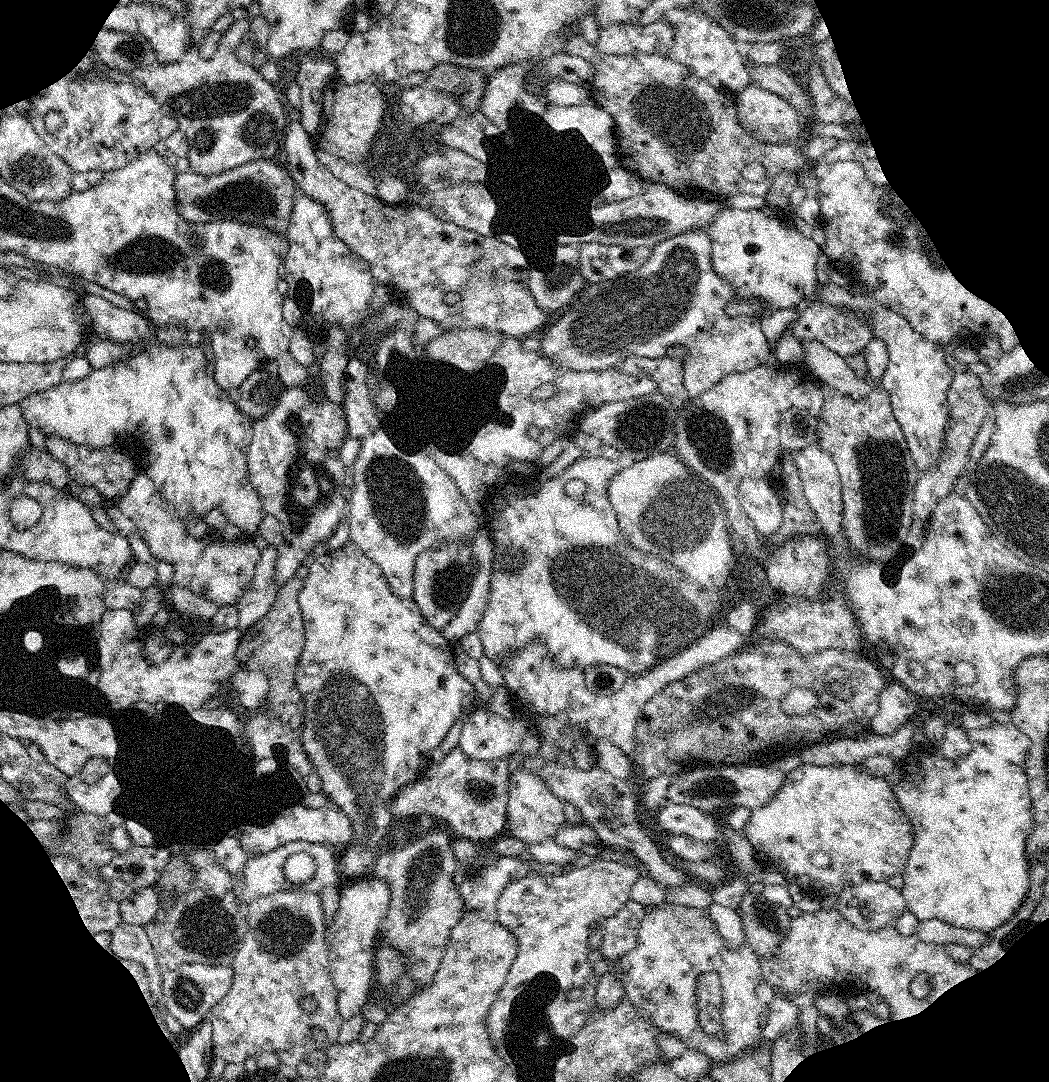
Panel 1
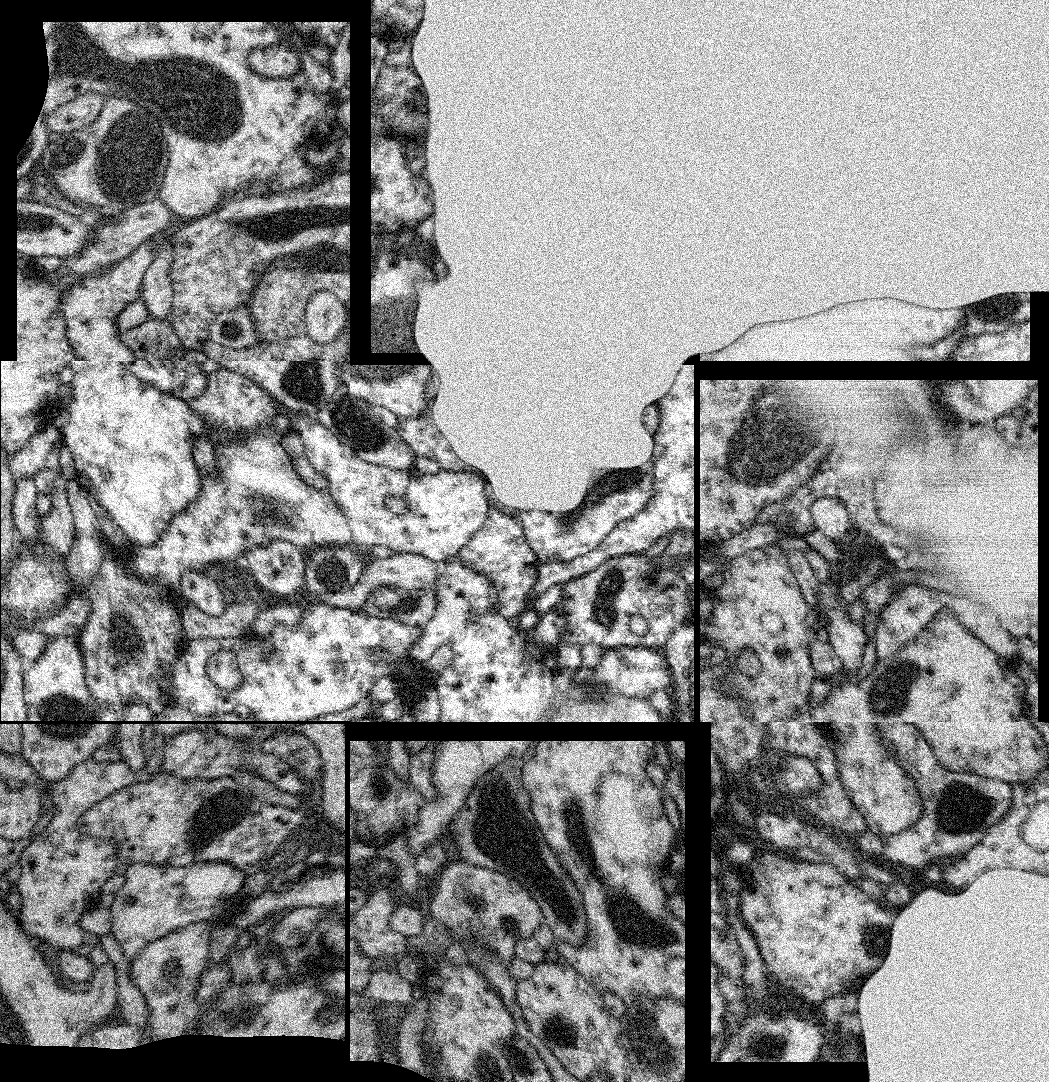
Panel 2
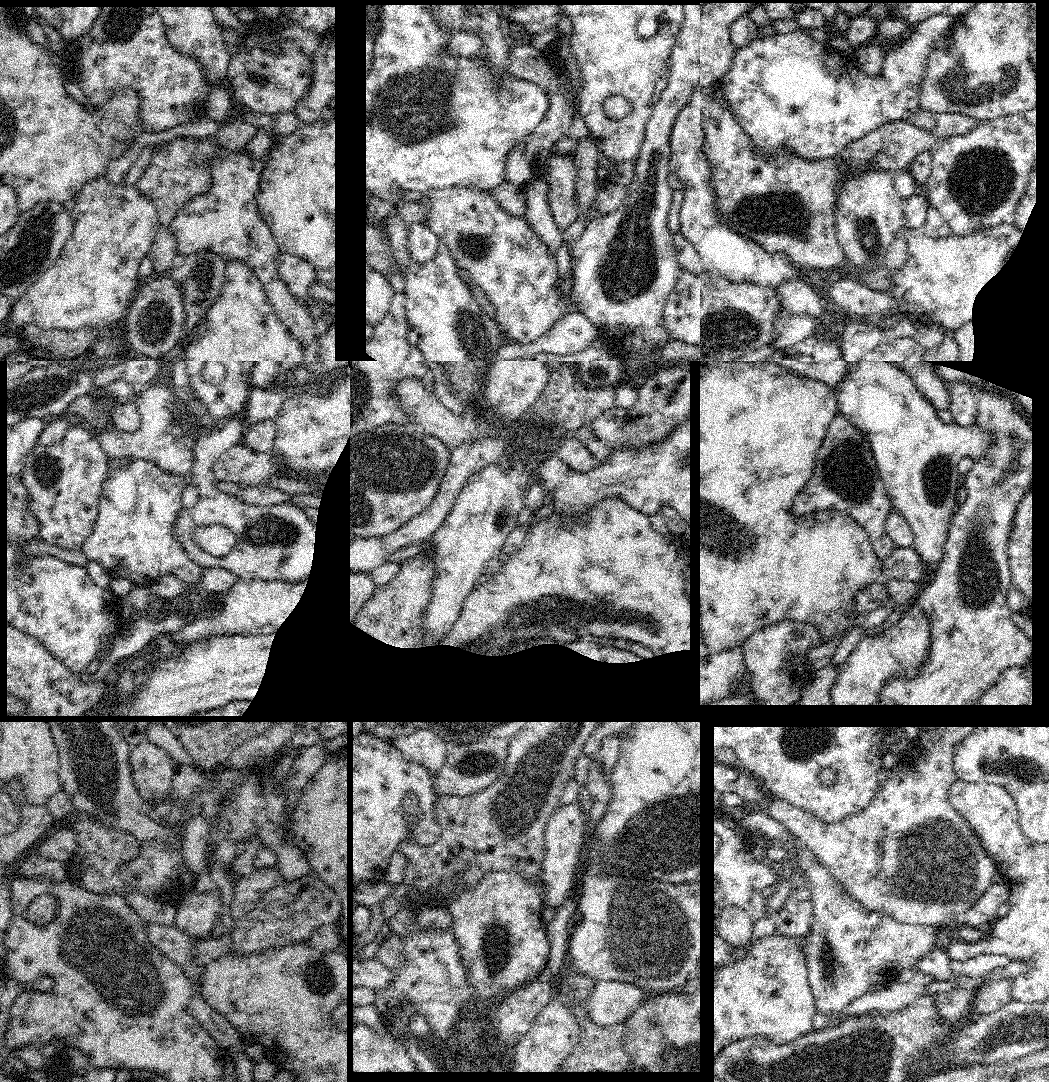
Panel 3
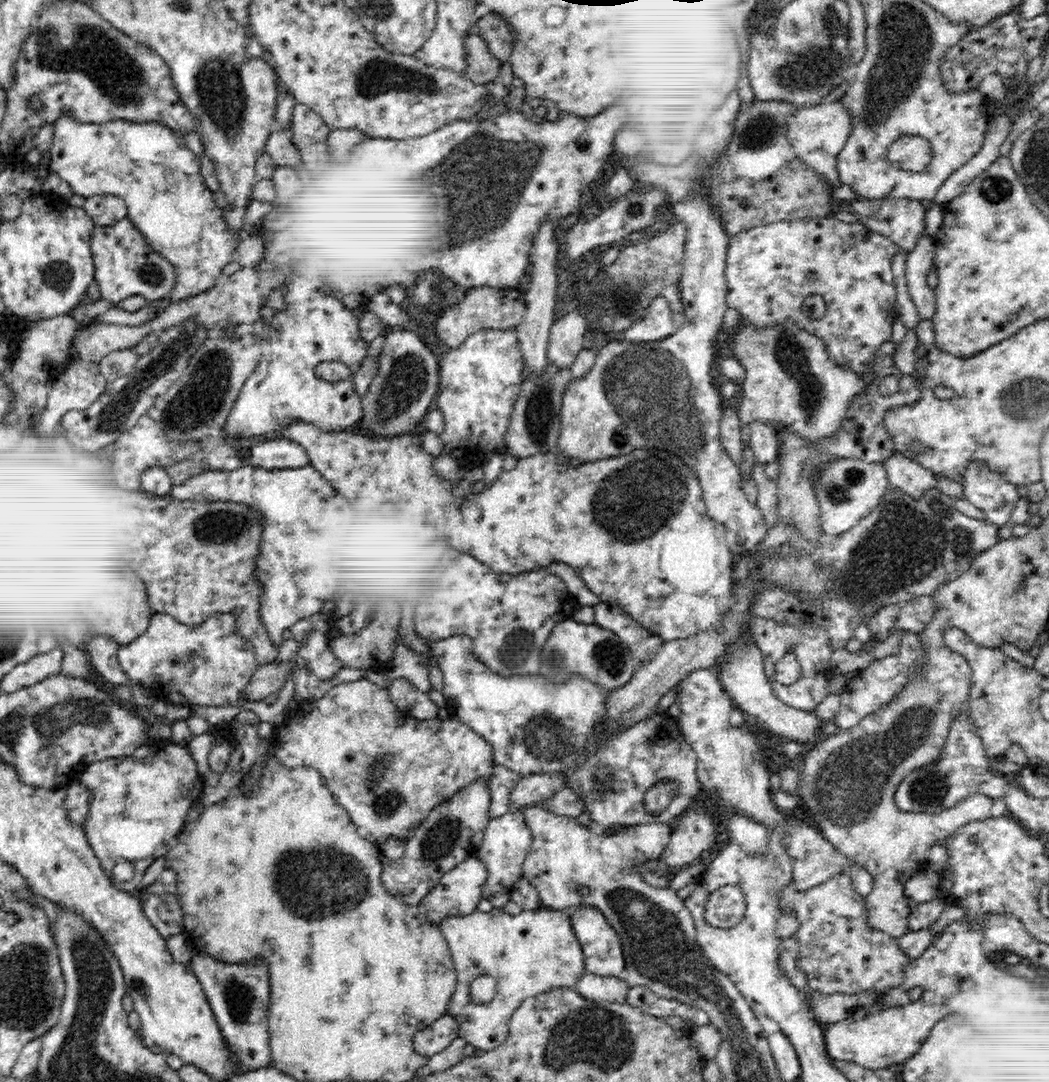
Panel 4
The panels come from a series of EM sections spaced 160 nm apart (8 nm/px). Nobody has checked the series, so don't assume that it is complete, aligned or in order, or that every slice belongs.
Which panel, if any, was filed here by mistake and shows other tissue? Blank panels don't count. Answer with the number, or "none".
none

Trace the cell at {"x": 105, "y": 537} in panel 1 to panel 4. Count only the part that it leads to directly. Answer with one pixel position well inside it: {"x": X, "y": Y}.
{"x": 238, "y": 994}

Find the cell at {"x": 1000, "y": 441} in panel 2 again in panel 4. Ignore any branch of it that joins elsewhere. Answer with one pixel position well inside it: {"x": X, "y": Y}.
{"x": 600, "y": 947}

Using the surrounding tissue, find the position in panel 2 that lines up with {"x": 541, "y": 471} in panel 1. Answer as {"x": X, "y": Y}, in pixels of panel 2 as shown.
{"x": 448, "y": 453}

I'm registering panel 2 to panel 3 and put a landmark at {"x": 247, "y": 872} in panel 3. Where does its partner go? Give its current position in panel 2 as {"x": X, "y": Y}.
{"x": 882, "y": 575}

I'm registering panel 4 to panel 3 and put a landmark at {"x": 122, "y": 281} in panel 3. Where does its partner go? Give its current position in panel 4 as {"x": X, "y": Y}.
{"x": 447, "y": 389}

